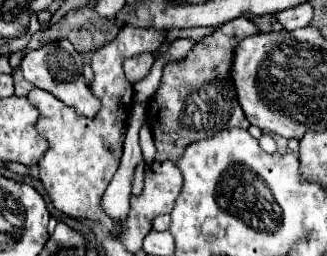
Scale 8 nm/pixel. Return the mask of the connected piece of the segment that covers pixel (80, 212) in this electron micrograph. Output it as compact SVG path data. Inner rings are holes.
M121 27L119 35L111 43L99 47L93 53L95 79L91 83L91 89L103 101L103 109L95 119L77 117L67 105L63 105L59 99L43 89L33 89L27 95L31 105L39 107L39 133L49 141L49 151L39 161L39 179L51 203L67 217L95 219L111 229L111 219L107 219L107 215L99 211L99 199L107 189L111 175L115 173L115 159L121 159L125 121L133 105L133 85L127 83L123 75L123 59L141 53L153 53L163 43L165 35L165 29L159 31L155 27Z

